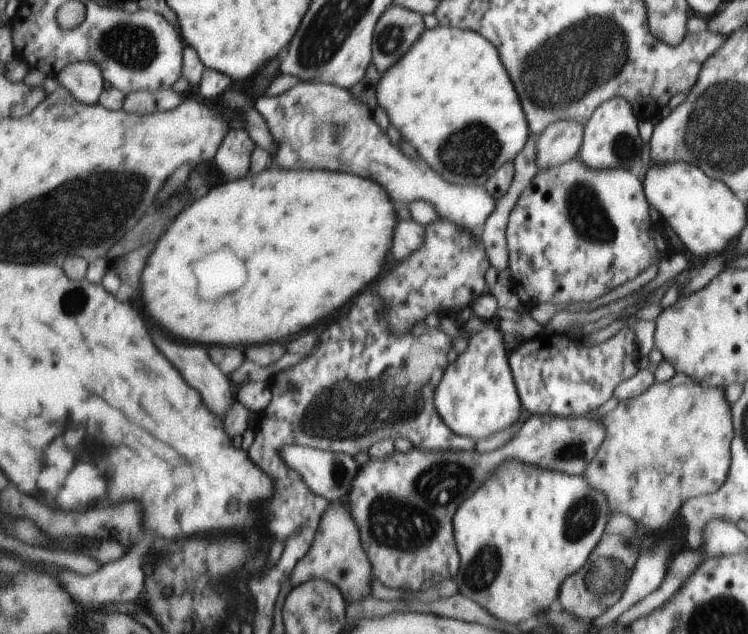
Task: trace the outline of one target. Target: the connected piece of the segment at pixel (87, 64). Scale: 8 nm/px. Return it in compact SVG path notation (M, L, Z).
M94 61L74 62L66 66L58 76L57 83L67 86L78 100L98 105L106 92L103 68Z

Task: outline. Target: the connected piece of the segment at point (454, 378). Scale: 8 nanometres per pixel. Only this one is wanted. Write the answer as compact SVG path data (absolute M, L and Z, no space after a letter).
M490 322L475 335L468 336L467 349L444 372L435 391L435 407L444 424L456 435L479 441L510 428L522 416L522 401L508 366L502 334Z

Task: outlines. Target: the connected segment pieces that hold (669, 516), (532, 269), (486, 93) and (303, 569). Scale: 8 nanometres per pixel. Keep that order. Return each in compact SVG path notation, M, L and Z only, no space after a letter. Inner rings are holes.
M676 373L665 382L655 382L636 398L621 400L618 406L606 415L600 417L604 428L607 429L607 438L604 439L603 446L599 448L598 454L588 465L588 470L584 473L588 484L598 492L602 492L607 497L608 506L612 508L612 514L626 514L637 524L638 528L643 528L650 534L662 534L667 532L673 525L674 520L681 517L680 508L686 500L691 500L696 496L712 494L719 490L730 475L730 440L732 440L732 410L724 396L724 388L704 387L699 382L693 381L687 374Z
M577 155L562 166L537 170L530 186L522 190L508 216L506 246L508 268L520 286L519 295L536 303L589 303L614 288L634 280L651 264L659 264L669 254L668 244L654 232L650 206L642 181L626 168L590 170Z
M438 25L432 29L425 29L418 40L412 44L412 48L406 52L406 56L394 64L392 70L388 70L376 90L378 96L378 104L386 110L388 114L390 126L394 130L394 126L400 130L400 134L418 150L418 156L428 160L428 164L432 164L432 168L436 168L436 172L440 172L444 176L444 180L452 182L452 184L460 184L460 186L484 186L485 182L499 170L503 164L508 161L513 162L520 150L528 143L528 136L531 135L530 128L528 128L528 120L524 114L524 108L520 104L520 98L516 94L516 88L504 68L504 64L500 62L498 50L494 44L490 44L486 38L480 36L477 32L466 30L458 27L447 27Z
M343 502L331 503L330 510L324 515L322 526L320 526L320 536L316 538L312 550L308 556L302 559L294 572L294 584L308 582L312 578L326 578L334 584L340 586L340 578L348 578L348 602L358 602L370 594L370 582L372 582L372 566L370 560L362 548L360 542L360 532L356 522L352 520L348 505ZM316 560L320 560L320 566L316 566Z

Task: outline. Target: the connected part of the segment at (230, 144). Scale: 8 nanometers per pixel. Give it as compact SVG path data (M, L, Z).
M229 133L218 150L218 158L213 161L214 165L230 180L248 176L248 172L252 170L250 152L253 150L253 144L251 133Z

